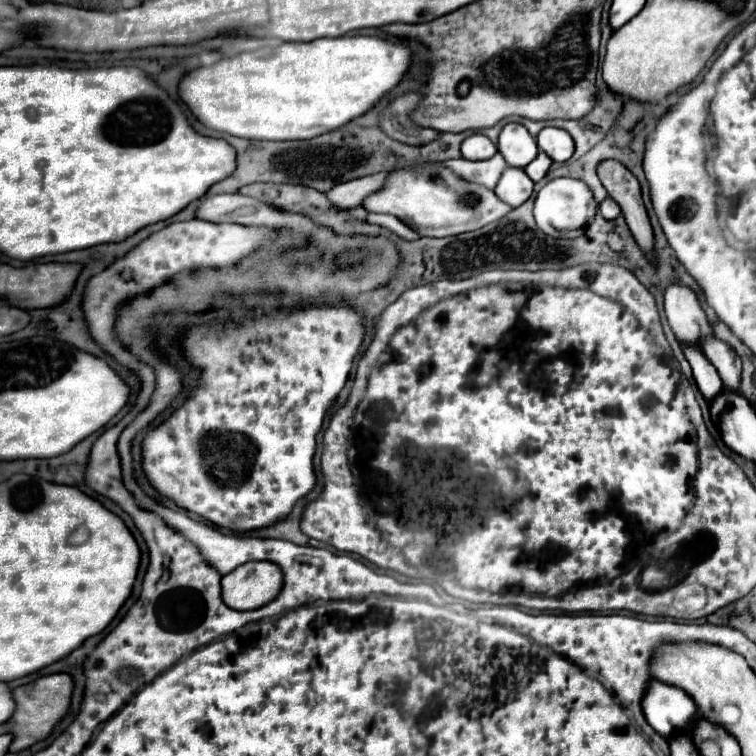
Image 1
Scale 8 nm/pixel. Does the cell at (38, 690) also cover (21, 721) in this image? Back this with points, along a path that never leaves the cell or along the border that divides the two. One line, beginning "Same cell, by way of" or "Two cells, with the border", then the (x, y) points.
Same cell, by way of (36, 711)

